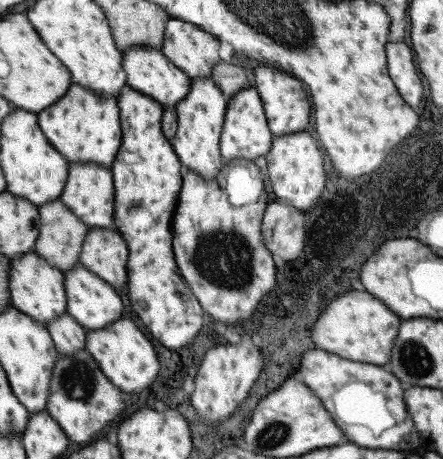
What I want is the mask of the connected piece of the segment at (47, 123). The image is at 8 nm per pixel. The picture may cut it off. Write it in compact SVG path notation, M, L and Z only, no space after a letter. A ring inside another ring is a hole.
M71 84L67 92L49 108L37 114L37 126L68 163L94 162L109 168L121 144L119 109L116 97L95 96L93 92Z

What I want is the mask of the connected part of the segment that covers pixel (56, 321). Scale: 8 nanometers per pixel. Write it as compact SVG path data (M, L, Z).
M65 312L61 316L57 316L57 318L53 318L48 324L49 326L46 326L46 330L57 353L65 354L65 356L73 356L73 354L77 354L77 350L85 348L85 331L69 313Z

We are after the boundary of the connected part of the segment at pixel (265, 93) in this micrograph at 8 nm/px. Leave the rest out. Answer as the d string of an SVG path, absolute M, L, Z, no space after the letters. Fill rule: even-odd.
M261 64L260 67L254 68L253 82L262 102L264 117L272 138L309 129L307 123L309 122L309 102L307 102L307 94L303 90L303 84L300 80L290 77L279 69Z

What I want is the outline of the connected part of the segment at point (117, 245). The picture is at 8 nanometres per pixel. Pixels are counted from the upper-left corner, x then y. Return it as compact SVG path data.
M89 227L85 233L78 262L108 282L119 294L125 292L127 248L111 228Z

